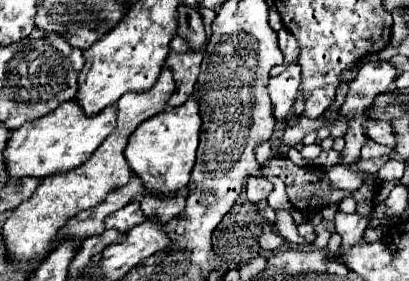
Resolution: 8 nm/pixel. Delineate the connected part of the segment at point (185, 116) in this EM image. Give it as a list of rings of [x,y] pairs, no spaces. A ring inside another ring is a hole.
[[[195,98],[185,102],[185,106],[161,112],[145,120],[135,134],[129,138],[125,148],[125,158],[135,176],[141,178],[145,190],[159,198],[173,198],[177,190],[189,184],[189,174],[195,164],[197,138],[201,130],[201,118]]]

